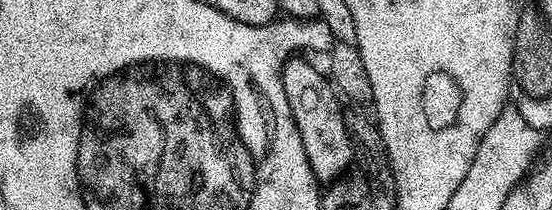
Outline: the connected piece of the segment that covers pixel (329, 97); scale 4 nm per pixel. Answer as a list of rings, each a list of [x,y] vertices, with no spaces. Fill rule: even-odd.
[[[293,55],[284,62],[281,71],[283,91],[297,124],[299,139],[303,139],[303,151],[307,151],[307,163],[311,163],[311,171],[317,176],[318,182],[332,183],[350,172],[349,164],[355,161],[353,142],[344,126],[342,98],[328,76],[322,70],[320,73],[309,61],[312,60]]]

